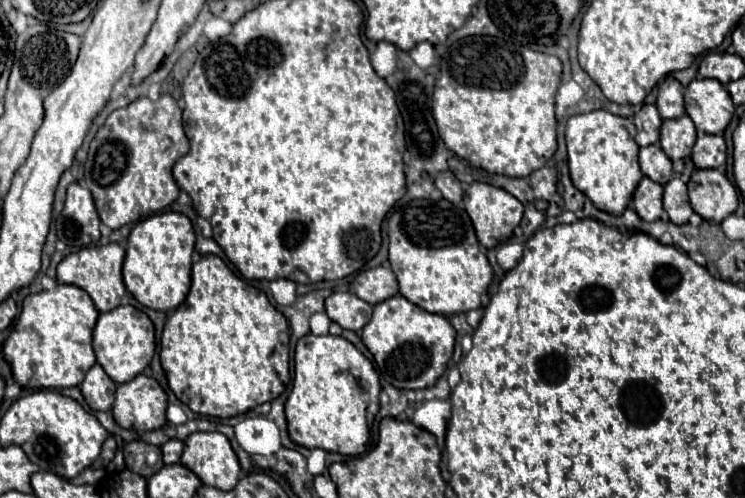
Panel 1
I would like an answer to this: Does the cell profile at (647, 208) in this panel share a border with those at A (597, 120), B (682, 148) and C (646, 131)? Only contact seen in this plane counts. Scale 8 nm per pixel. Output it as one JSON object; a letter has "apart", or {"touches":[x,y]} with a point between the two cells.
{"A":{"touches":[635,190]},"B":"apart","C":"apart"}

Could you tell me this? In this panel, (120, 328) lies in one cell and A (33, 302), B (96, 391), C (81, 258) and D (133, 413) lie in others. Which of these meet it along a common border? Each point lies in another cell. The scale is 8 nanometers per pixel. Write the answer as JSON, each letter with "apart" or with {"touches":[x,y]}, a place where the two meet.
{"A":{"touches":[91,339]},"B":{"touches":[105,373]},"C":{"touches":[111,309]},"D":{"touches":[131,379]}}

